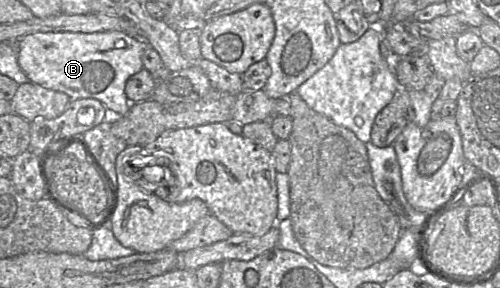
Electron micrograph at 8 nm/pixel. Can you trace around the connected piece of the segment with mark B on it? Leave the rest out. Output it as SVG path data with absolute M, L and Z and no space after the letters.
M36 32L17 40L18 64L30 80L44 88L67 94L71 99L91 98L99 100L107 109L124 115L131 101L125 94L127 80L143 69L142 54L147 43L140 37L131 37L125 32Z

